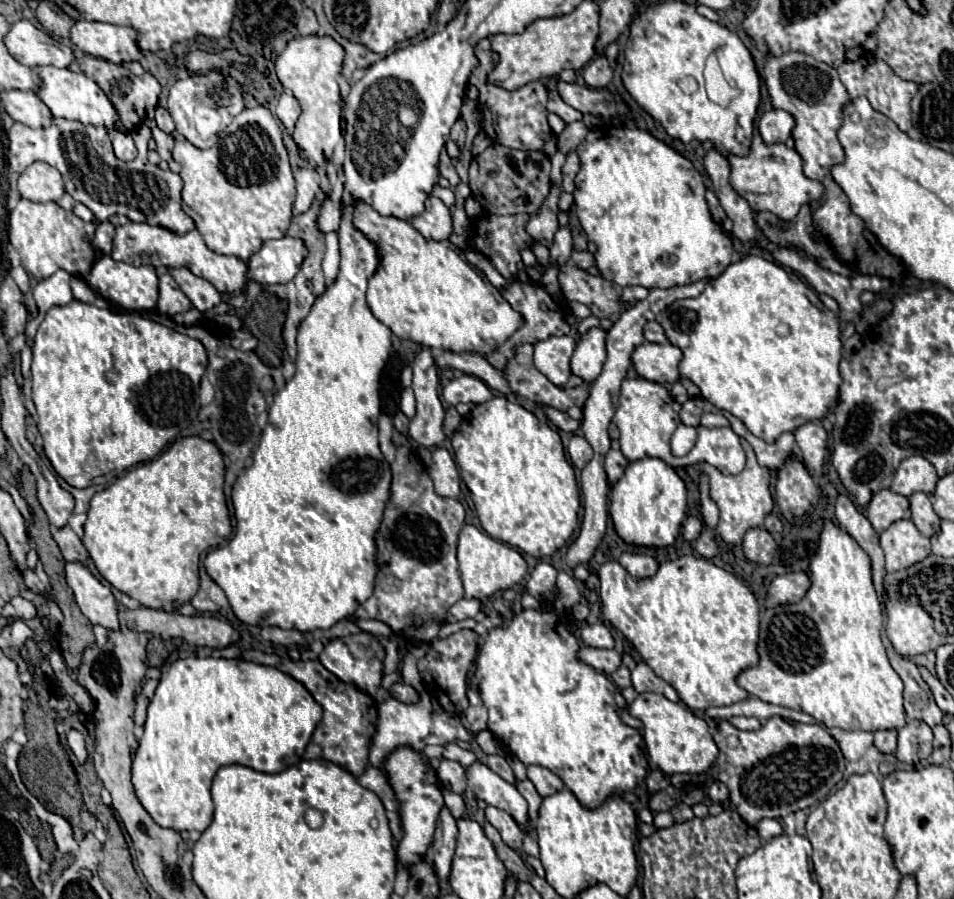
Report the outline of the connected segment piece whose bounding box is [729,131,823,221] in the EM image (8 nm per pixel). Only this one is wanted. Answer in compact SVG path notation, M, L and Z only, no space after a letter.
M755 131L753 135L753 143L751 143L751 153L747 157L729 157L729 165L731 165L731 187L749 201L751 209L753 211L771 211L775 213L781 221L791 221L797 213L799 213L799 207L803 203L815 203L821 199L823 195L823 185L819 181L813 181L809 177L803 175L803 161L799 157L799 153L795 149L789 149L785 143L773 143L773 145L767 145L759 131Z

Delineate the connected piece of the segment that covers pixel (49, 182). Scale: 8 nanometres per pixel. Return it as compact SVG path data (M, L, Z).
M37 161L21 173L19 193L29 201L49 203L49 201L59 201L63 197L65 185L61 173L55 167Z

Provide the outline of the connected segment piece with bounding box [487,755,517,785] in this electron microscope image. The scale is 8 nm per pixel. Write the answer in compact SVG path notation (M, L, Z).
M489 755L487 767L489 767L491 771L495 771L495 773L497 773L501 779L505 779L507 783L511 783L511 785L517 783L517 779L515 779L515 775L513 775L513 769L509 767L509 763L507 763L507 759L505 759L503 755Z

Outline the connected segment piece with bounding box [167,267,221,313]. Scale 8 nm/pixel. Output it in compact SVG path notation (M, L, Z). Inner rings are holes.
M167 267L167 271L171 273L171 277L179 283L181 291L191 299L193 307L199 309L201 313L207 311L207 309L213 309L221 303L221 295L219 291L205 279L193 275L187 267Z

